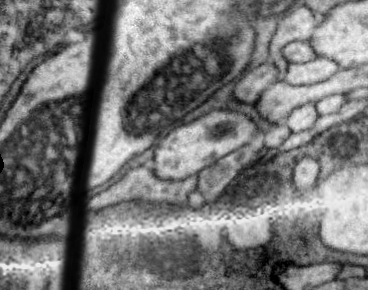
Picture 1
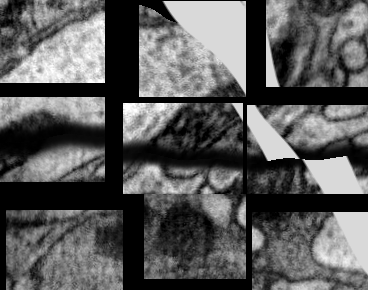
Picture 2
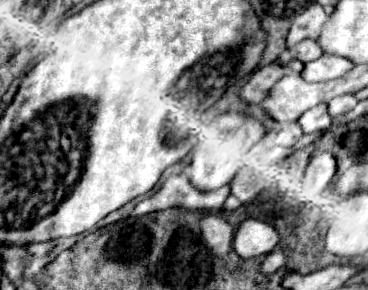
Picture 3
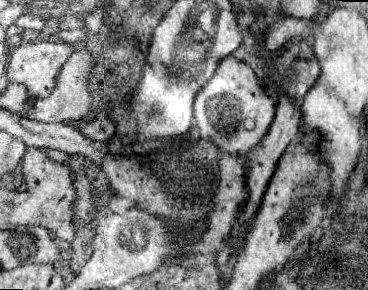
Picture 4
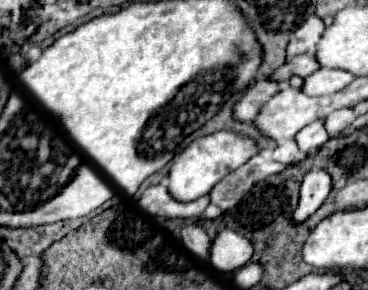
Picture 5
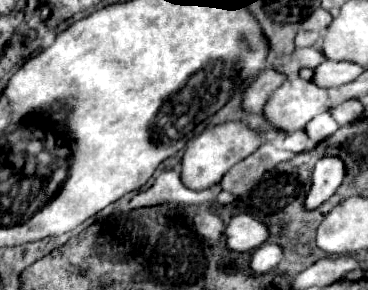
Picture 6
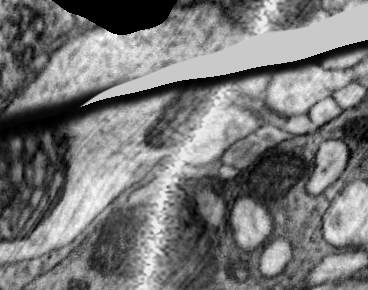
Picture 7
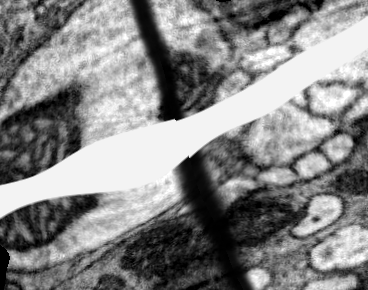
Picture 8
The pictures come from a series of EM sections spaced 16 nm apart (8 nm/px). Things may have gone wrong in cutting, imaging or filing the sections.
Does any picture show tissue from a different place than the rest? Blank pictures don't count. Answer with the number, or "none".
4

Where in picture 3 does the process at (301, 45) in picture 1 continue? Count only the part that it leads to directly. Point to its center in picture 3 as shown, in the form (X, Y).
(307, 51)

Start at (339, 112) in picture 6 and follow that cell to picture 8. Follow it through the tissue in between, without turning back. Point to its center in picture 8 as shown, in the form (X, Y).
(341, 146)

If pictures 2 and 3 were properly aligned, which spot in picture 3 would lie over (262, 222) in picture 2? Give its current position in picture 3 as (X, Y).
(277, 221)

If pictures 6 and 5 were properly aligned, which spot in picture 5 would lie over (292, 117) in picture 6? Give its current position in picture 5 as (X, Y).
(282, 128)

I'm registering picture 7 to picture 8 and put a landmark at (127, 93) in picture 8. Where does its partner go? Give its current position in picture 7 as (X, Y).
(110, 120)

